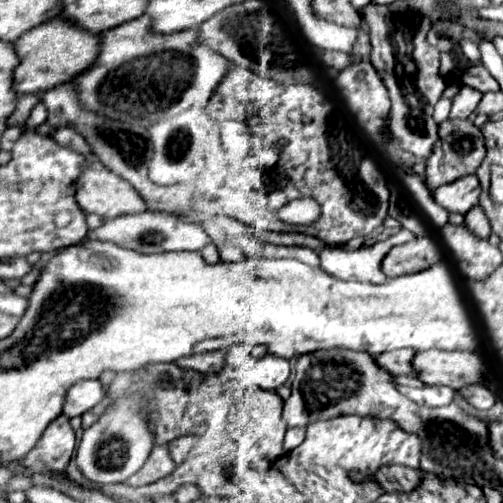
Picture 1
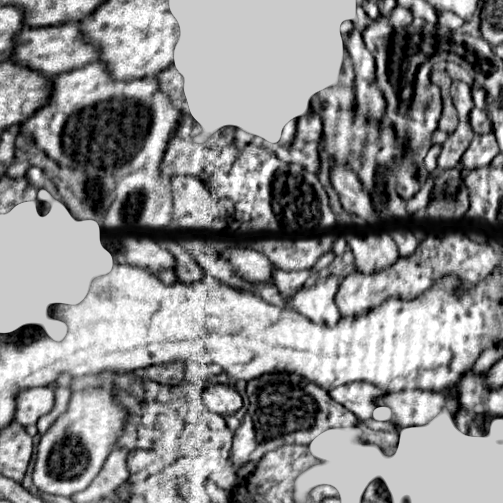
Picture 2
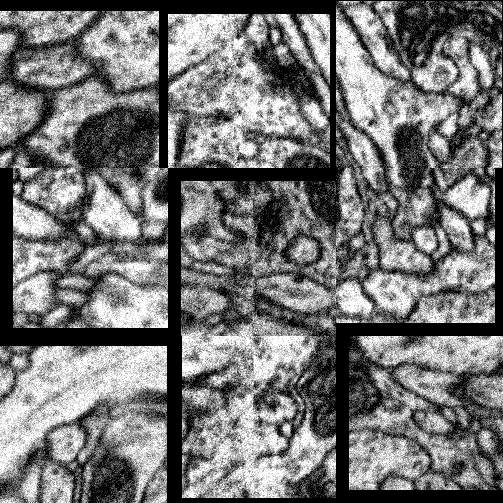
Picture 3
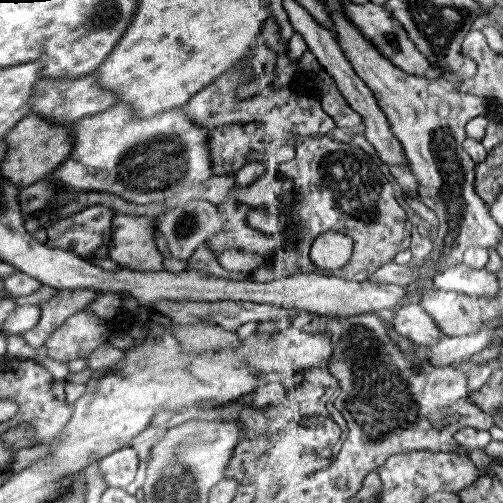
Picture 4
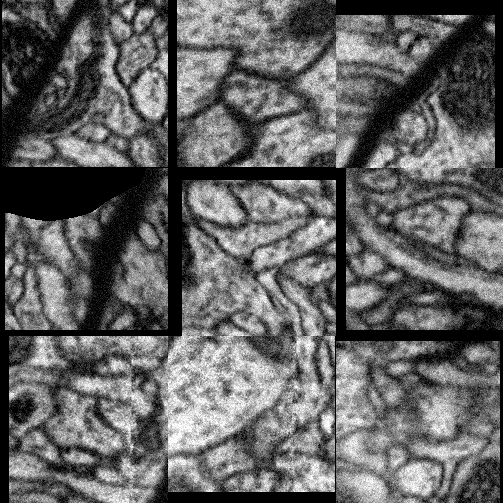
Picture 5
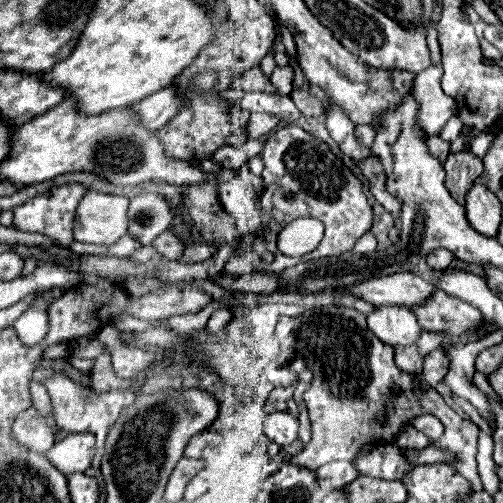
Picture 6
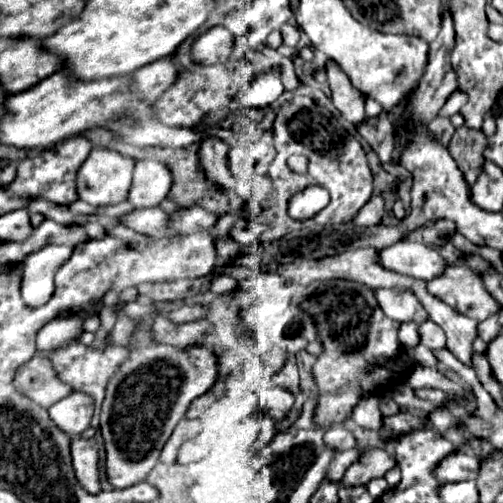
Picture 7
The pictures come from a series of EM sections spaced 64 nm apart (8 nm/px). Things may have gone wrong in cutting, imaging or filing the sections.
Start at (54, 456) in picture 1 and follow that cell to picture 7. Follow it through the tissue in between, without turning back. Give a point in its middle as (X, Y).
(85, 452)

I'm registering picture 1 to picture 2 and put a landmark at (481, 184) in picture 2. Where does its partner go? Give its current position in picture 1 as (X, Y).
(492, 133)

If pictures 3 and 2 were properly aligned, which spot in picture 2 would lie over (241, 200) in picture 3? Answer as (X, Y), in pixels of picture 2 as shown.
(200, 210)

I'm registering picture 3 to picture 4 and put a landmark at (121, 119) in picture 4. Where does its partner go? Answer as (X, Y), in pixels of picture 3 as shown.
(86, 97)

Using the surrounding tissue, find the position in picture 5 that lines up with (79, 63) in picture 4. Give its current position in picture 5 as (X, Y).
(287, 59)

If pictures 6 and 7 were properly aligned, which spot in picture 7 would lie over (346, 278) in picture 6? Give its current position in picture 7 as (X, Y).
(350, 247)

